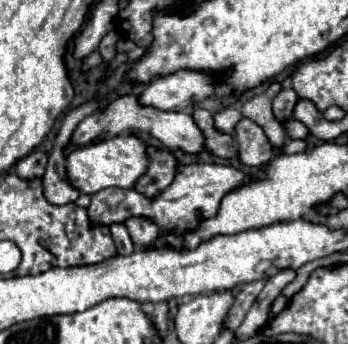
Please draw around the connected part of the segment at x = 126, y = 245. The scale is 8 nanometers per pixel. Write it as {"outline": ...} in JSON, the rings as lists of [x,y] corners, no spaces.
{"outline":[[[115,223],[109,229],[111,229],[111,235],[113,235],[113,241],[115,241],[115,247],[117,247],[119,255],[131,255],[135,251],[135,245],[133,245],[129,233],[127,233],[127,227]]]}

